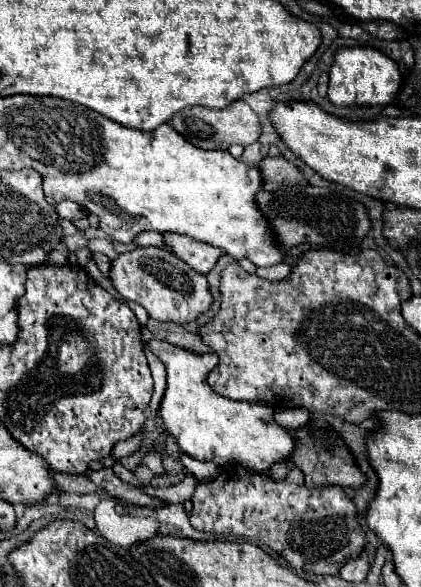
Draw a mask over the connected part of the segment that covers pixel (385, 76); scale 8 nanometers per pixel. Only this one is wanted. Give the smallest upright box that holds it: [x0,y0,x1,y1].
[329,46,401,106]

